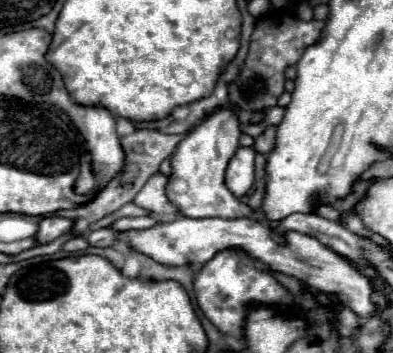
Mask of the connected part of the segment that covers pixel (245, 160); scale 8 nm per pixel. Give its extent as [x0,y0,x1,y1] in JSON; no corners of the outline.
[226,148,254,198]

